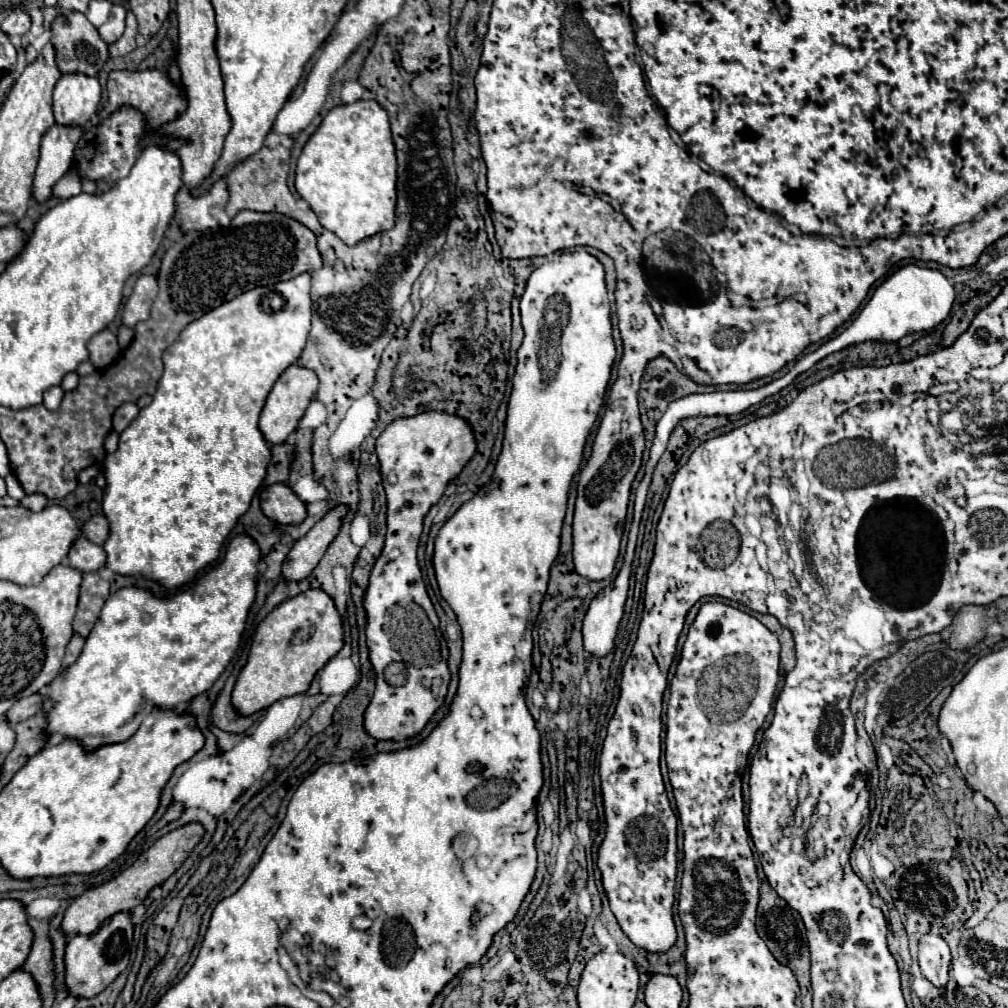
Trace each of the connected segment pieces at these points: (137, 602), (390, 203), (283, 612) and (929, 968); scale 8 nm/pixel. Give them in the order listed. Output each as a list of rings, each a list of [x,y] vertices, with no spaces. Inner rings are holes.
[[[238,535],[230,541],[224,561],[184,591],[162,599],[138,587],[124,587],[114,593],[104,603],[100,619],[86,637],[84,649],[76,663],[66,667],[66,671],[60,671],[48,685],[46,699],[52,701],[52,707],[46,711],[46,735],[50,737],[60,733],[64,739],[78,741],[84,751],[94,751],[102,745],[130,739],[140,723],[128,721],[136,715],[140,705],[174,709],[176,705],[192,701],[208,691],[238,649],[248,609],[256,597],[258,563],[258,545],[248,535]]]
[[[364,99],[330,109],[298,157],[294,185],[300,197],[316,213],[322,227],[338,235],[346,245],[356,245],[366,237],[390,229],[394,225],[396,209],[396,153],[386,111],[376,101]]]
[[[308,589],[292,599],[286,599],[256,627],[248,661],[242,667],[232,691],[232,707],[236,707],[240,715],[252,715],[256,711],[268,709],[278,699],[306,693],[314,675],[342,649],[342,645],[342,619],[328,593],[320,589]],[[310,625],[316,625],[312,639],[300,647],[294,647],[292,637]]]
[[[926,933],[918,943],[918,963],[922,975],[936,987],[944,987],[948,981],[948,965],[950,965],[950,947],[940,935]]]

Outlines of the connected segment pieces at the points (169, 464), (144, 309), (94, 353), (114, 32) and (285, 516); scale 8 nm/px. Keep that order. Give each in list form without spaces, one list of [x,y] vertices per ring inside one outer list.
[[[302,273],[294,279],[288,281],[280,281],[274,285],[274,291],[282,293],[286,299],[286,305],[282,311],[264,311],[261,307],[262,298],[269,292],[267,287],[255,287],[246,293],[222,303],[220,307],[208,311],[204,317],[196,319],[194,323],[190,323],[182,333],[180,339],[176,343],[172,343],[164,355],[164,373],[160,377],[158,389],[152,397],[152,403],[144,409],[140,409],[138,417],[130,423],[130,427],[126,427],[120,433],[120,443],[118,449],[110,455],[106,455],[104,459],[104,477],[106,477],[106,487],[104,487],[104,497],[102,497],[102,511],[104,517],[110,523],[110,535],[106,539],[106,543],[102,545],[106,551],[106,569],[110,569],[112,573],[120,573],[120,575],[130,575],[130,577],[146,577],[150,581],[156,581],[158,585],[162,585],[164,589],[176,589],[182,587],[186,583],[190,583],[202,569],[206,569],[210,563],[214,563],[220,555],[220,549],[224,545],[224,539],[228,537],[228,533],[234,529],[236,521],[240,515],[244,515],[250,507],[250,501],[254,497],[254,493],[260,489],[264,477],[266,477],[266,469],[270,463],[270,447],[264,441],[260,429],[258,429],[258,415],[264,407],[264,401],[272,389],[272,385],[276,383],[276,379],[284,373],[286,367],[294,365],[304,349],[308,331],[310,331],[310,317],[312,317],[312,299],[310,299],[310,273]]]
[[[140,275],[132,295],[128,297],[126,305],[124,305],[124,315],[122,315],[122,323],[128,327],[134,327],[138,321],[148,319],[152,303],[156,299],[156,277],[154,275]]]
[[[108,329],[96,333],[88,341],[88,351],[90,351],[90,363],[96,369],[102,369],[102,367],[110,365],[120,355],[120,347],[118,347],[116,335],[110,333]]]
[[[114,3],[114,5],[112,5],[112,11],[110,11],[108,21],[106,21],[102,27],[98,27],[102,39],[106,39],[108,43],[120,39],[120,35],[124,33],[124,19],[126,19],[126,11],[128,11],[128,7],[126,7],[124,3]]]
[[[274,483],[260,491],[260,509],[268,519],[282,525],[296,525],[306,517],[306,503],[284,483]]]

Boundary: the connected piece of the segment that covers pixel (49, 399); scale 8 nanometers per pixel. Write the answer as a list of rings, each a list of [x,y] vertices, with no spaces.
[[[50,387],[50,389],[44,393],[44,407],[48,407],[50,411],[56,411],[56,409],[60,407],[62,397],[64,397],[62,387]]]

